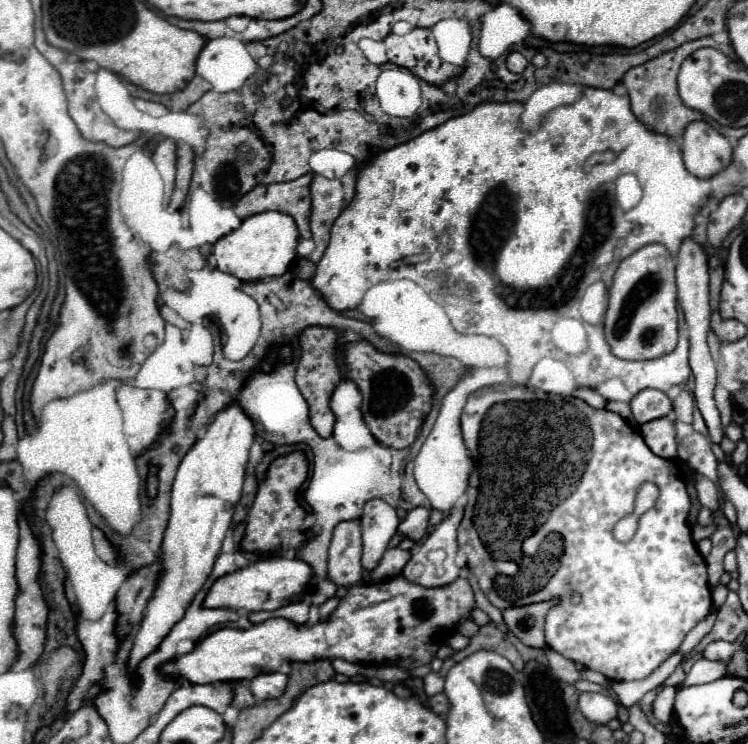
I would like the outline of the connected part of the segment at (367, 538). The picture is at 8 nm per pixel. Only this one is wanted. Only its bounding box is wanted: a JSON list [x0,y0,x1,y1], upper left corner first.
[360,500,400,570]

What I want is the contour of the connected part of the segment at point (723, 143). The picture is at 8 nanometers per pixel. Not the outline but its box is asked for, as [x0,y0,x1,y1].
[682,122,732,178]

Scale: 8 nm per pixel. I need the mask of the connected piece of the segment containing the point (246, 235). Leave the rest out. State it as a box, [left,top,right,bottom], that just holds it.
[212,212,298,282]

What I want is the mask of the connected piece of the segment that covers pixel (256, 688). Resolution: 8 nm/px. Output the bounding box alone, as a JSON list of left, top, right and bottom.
[250,672,288,702]

